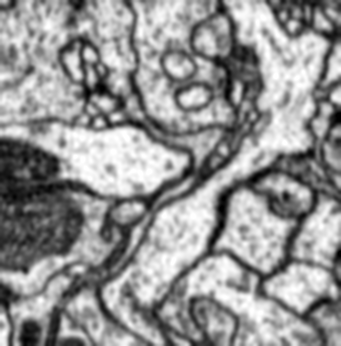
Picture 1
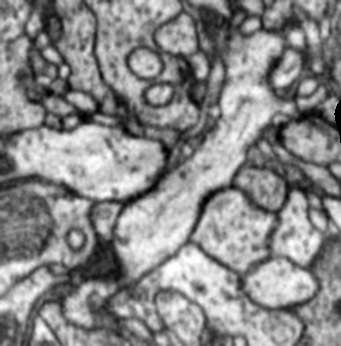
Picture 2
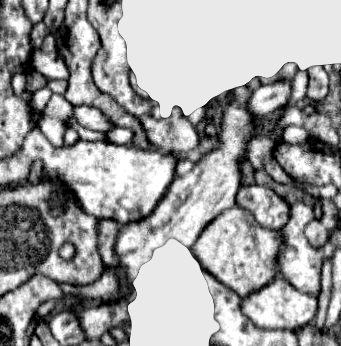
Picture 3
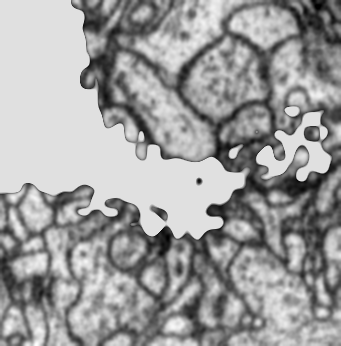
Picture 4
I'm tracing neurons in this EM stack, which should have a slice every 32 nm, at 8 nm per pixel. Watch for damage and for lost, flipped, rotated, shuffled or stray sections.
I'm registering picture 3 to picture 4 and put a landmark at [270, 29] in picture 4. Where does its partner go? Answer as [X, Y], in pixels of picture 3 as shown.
[290, 302]

